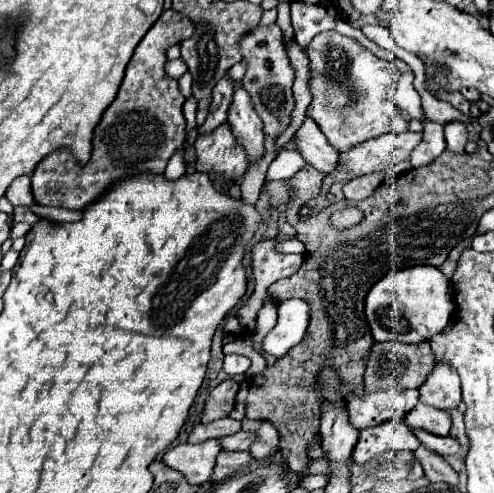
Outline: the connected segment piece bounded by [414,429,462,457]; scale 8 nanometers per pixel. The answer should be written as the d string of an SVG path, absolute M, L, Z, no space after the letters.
M416 429L414 433L416 433L416 437L418 437L428 449L432 449L432 451L444 455L444 457L458 453L460 447L462 447L460 441L454 439L454 437L440 437L440 435L432 435L432 433L428 433L428 431L420 431L420 429Z

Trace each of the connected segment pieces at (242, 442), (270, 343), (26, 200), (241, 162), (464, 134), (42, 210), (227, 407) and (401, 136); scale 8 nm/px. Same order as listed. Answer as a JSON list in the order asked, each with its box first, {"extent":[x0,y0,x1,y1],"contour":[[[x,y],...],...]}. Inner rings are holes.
[{"extent":[220,431,256,451],"contour":[[[238,431],[234,435],[228,435],[224,439],[220,439],[220,445],[226,451],[244,451],[250,449],[250,445],[256,441],[256,433],[254,431]]]},{"extent":[264,299,310,357],"contour":[[[288,299],[278,305],[278,323],[264,337],[264,351],[274,357],[284,357],[306,335],[310,307],[302,299]]]},{"extent":[6,175,34,207],"contour":[[[20,175],[12,181],[12,185],[6,191],[8,201],[16,207],[16,205],[24,205],[30,207],[34,203],[32,199],[32,191],[30,191],[30,177],[28,175]]]},{"extent":[194,123,248,191],"contour":[[[228,123],[216,127],[212,135],[198,133],[194,147],[198,155],[196,169],[222,177],[222,183],[218,185],[222,191],[228,191],[228,183],[244,175],[248,169],[248,153],[240,145]]]},{"extent":[444,121,468,155],"contour":[[[454,121],[444,125],[444,133],[446,133],[446,143],[448,143],[448,151],[456,153],[456,155],[466,155],[464,147],[468,143],[468,129],[464,123]]]},{"extent":[32,205,80,221],"contour":[[[32,205],[32,213],[38,217],[48,217],[52,221],[78,221],[80,213],[78,211],[68,211],[68,209],[54,209],[54,207],[42,207],[42,205]]]},{"extent":[202,379,240,423],"contour":[[[226,379],[218,387],[214,387],[208,401],[206,401],[202,423],[210,423],[216,419],[228,417],[236,405],[238,389],[240,389],[240,383],[232,381],[232,379]]]},{"extent":[340,133,422,175],"contour":[[[384,133],[376,139],[364,141],[362,145],[340,153],[340,165],[352,171],[354,175],[380,173],[388,167],[408,161],[412,149],[420,143],[422,133]]]}]

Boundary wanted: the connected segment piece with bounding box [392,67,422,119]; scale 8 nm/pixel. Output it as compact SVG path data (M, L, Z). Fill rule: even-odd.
M408 67L408 71L402 73L400 69L400 79L396 81L396 93L394 93L394 99L392 103L406 109L408 115L412 117L418 117L422 119L422 107L420 107L420 95L418 91L414 89L414 75L412 75L412 69Z

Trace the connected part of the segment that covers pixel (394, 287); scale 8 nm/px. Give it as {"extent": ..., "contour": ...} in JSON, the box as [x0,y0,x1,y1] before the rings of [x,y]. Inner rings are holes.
{"extent":[366,265,454,343],"contour":[[[416,265],[398,271],[390,271],[368,291],[366,295],[366,319],[376,341],[402,341],[420,343],[432,335],[444,331],[454,317],[454,291],[452,283],[442,275],[438,267]]]}

